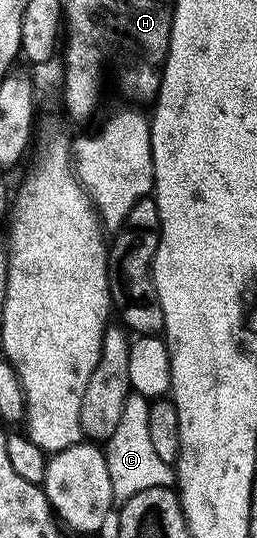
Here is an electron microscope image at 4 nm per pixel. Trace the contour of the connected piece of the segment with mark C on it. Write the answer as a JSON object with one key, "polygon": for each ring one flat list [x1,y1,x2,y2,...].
{"polygon":[[131,392,127,395,119,424,105,448,114,499,124,502,146,488,166,485,169,466,157,456,150,441,148,399]]}

